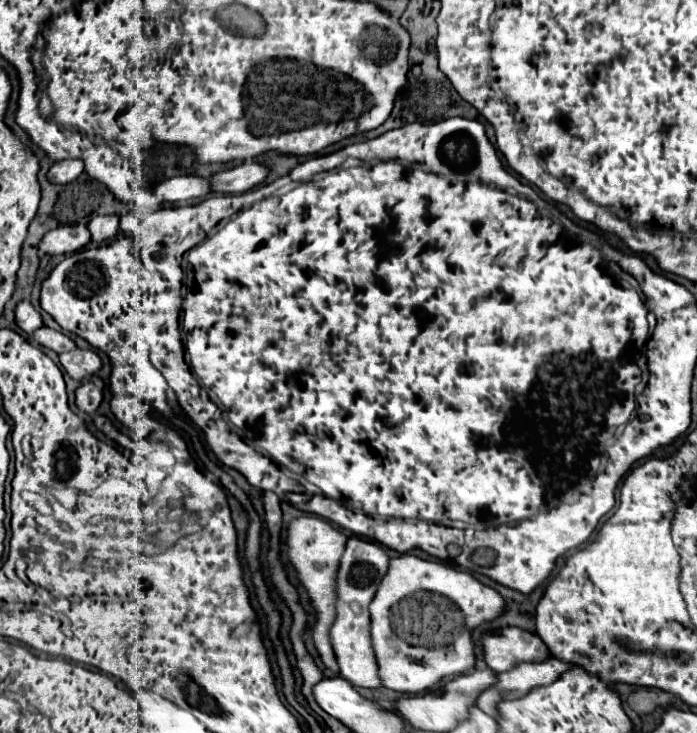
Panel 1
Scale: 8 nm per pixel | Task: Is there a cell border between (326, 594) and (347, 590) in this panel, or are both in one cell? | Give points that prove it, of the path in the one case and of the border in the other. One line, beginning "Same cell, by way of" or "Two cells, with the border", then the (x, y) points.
Two cells, with the border (339, 673), (339, 662), (329, 637), (329, 631), (332, 629), (336, 619), (337, 573), (340, 571), (340, 562), (350, 534)

